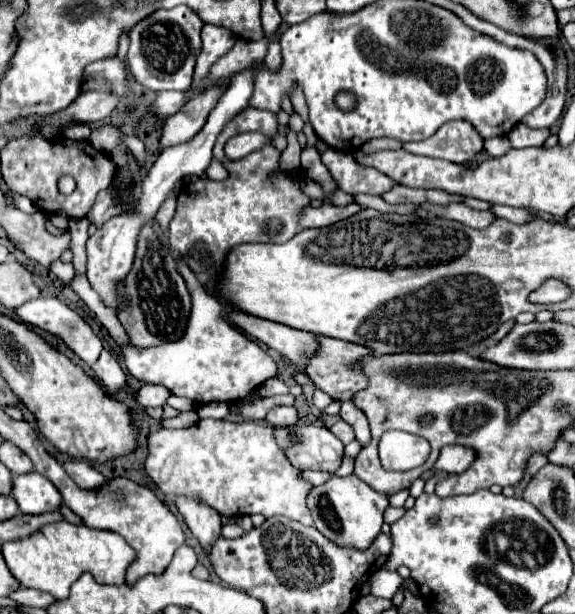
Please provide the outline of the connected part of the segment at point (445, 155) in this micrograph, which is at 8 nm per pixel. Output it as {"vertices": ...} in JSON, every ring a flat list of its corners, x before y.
{"vertices":[[457,120,443,124,433,136,421,142,403,144,403,148,413,154,441,158,455,164,467,164,482,150,483,145,484,139,471,124]]}

